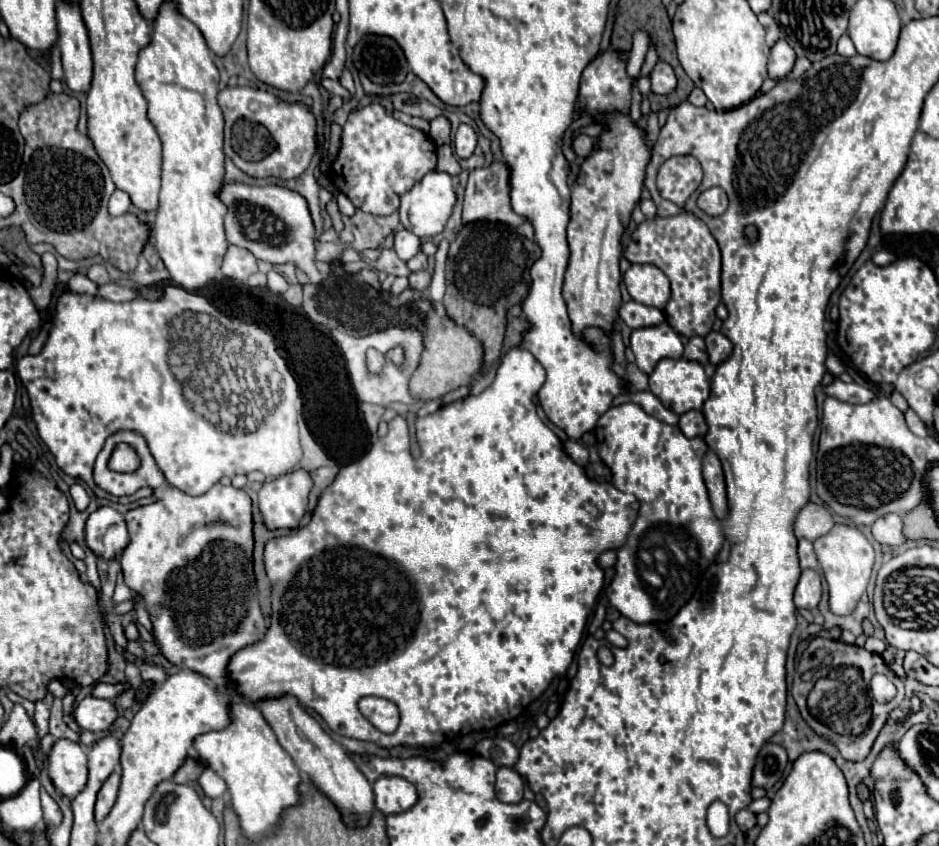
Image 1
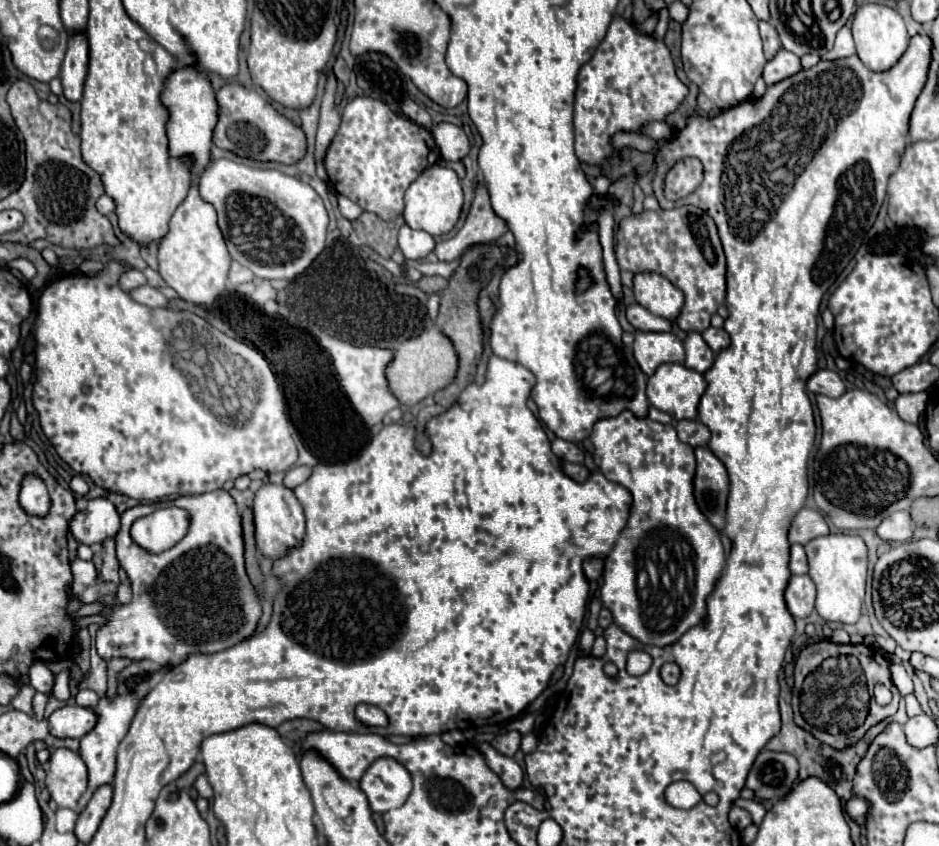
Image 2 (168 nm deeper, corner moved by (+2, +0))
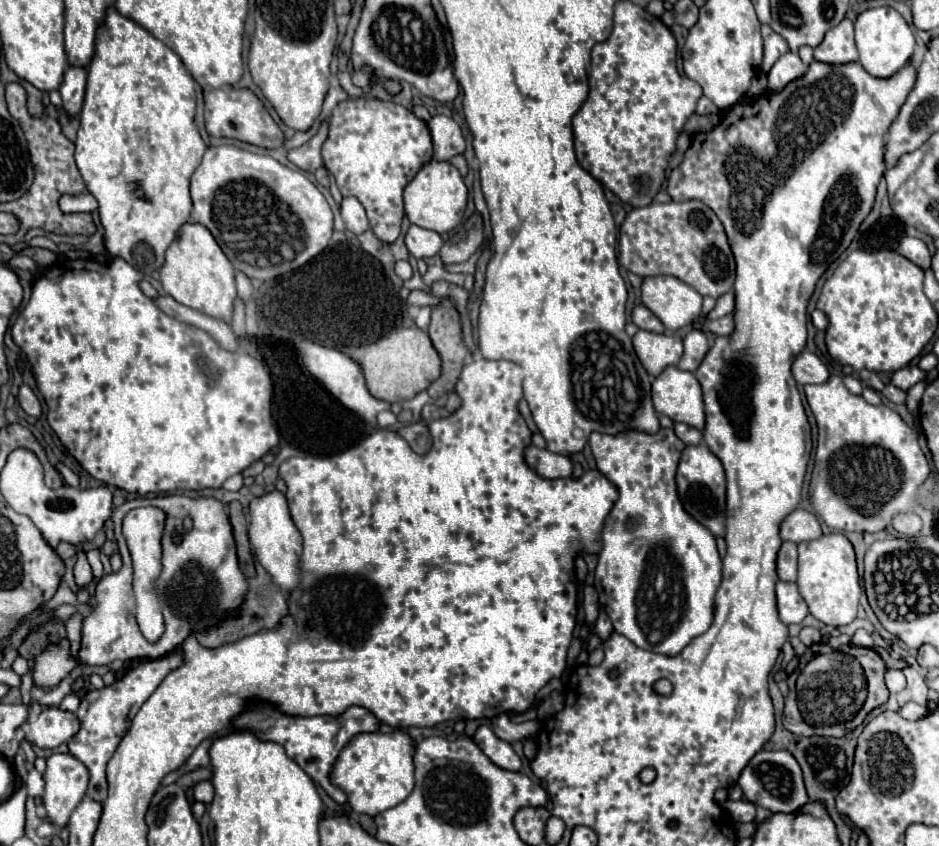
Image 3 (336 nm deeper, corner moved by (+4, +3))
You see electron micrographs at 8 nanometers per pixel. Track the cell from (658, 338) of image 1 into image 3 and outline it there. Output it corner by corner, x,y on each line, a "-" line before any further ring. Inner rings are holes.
638,330
632,342
640,362
652,378
658,376
666,366
676,366
682,356
682,340
674,334

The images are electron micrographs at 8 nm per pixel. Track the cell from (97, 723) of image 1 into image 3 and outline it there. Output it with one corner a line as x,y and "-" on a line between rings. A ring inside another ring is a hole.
46,708
32,724
22,724
20,730
24,738
38,748
56,748
68,742
80,728
78,718
72,712
64,712
60,708

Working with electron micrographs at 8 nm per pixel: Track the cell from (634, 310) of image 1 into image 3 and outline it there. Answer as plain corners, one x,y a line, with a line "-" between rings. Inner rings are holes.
636,306
634,312
632,312
632,322
640,328
640,330
650,330
650,332
656,332
656,334
662,334
666,332
664,324
646,308
646,306

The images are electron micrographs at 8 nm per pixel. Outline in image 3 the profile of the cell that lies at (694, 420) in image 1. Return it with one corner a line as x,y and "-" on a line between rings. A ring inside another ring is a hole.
676,424
674,426
674,434
684,442
684,444
700,444
702,442
702,432
698,432
696,428
688,426
688,424

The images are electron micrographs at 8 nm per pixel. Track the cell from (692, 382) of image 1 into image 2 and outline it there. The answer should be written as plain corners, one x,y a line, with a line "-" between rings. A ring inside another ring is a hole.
662,363
656,369
656,373
648,379
646,395
648,395
650,405
654,405
660,411
670,413
676,421
680,421
680,419
696,419
698,403
700,403
700,397
704,395
704,391
706,391
706,381
698,371
688,369
680,363

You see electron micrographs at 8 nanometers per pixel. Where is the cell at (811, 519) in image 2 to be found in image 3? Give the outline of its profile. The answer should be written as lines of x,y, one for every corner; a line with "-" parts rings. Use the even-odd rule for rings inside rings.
796,508
794,512
790,512
780,524
780,538
786,542
800,544
800,542
816,540
820,536
822,536
822,528
816,516
804,508

